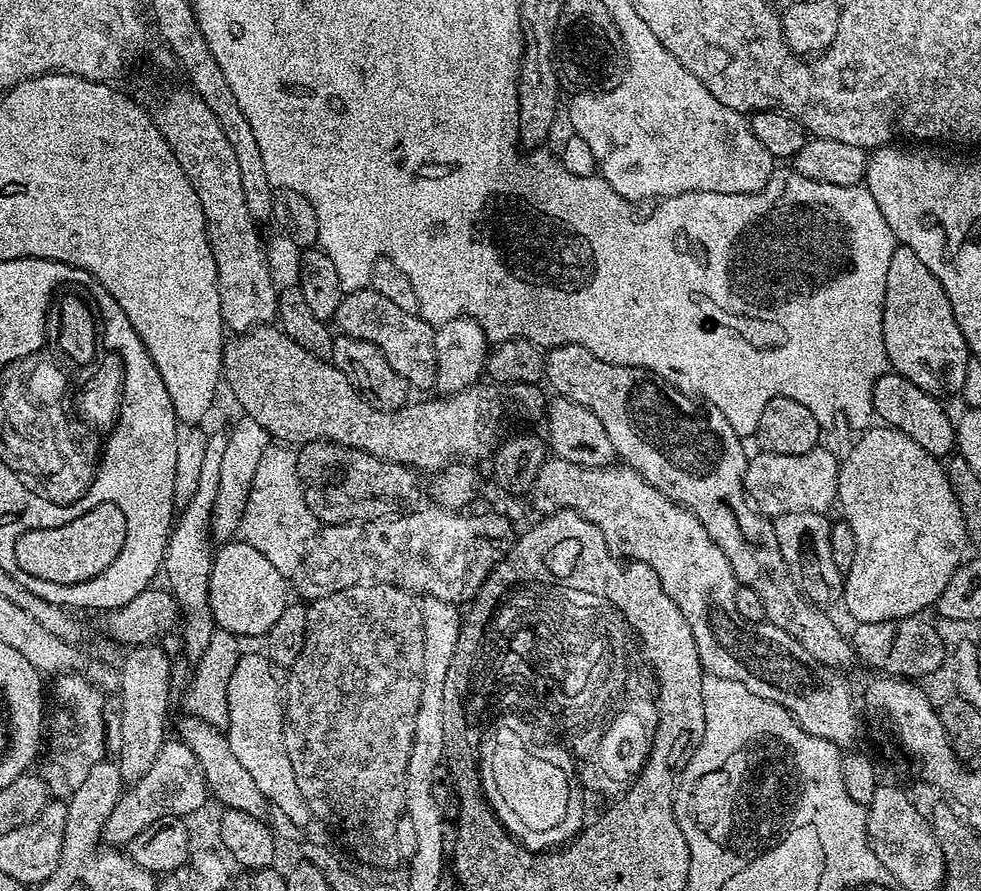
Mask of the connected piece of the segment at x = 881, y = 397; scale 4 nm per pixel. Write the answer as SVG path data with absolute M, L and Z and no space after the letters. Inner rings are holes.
M889 371L875 383L873 413L887 427L896 428L902 434L914 438L914 442L918 442L918 446L922 446L922 450L926 450L931 456L944 458L953 451L956 429L953 417L948 417L943 406L936 400L939 399L933 393L914 386L914 382L910 382L905 376Z

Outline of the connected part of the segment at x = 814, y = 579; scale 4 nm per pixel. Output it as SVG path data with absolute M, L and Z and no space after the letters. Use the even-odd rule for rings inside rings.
M788 512L784 516L777 516L774 520L778 546L782 550L782 558L786 558L786 566L798 586L798 590L811 604L829 606L841 599L844 591L844 576L842 568L836 565L836 556L832 553L832 528L828 525L829 517L823 512Z

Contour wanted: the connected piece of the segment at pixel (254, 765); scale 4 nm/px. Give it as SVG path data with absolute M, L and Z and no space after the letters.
M263 651L241 655L234 674L230 674L228 687L228 745L238 762L254 778L254 783L271 806L279 806L294 824L306 834L318 827L316 815L310 810L298 782L294 779L294 766L290 766L290 754L286 754L284 741L284 690L286 672Z

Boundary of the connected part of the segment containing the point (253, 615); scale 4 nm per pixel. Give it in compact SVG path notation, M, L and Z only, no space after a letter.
M243 540L228 541L214 553L208 587L213 620L235 636L267 635L289 603L287 579L258 550Z

